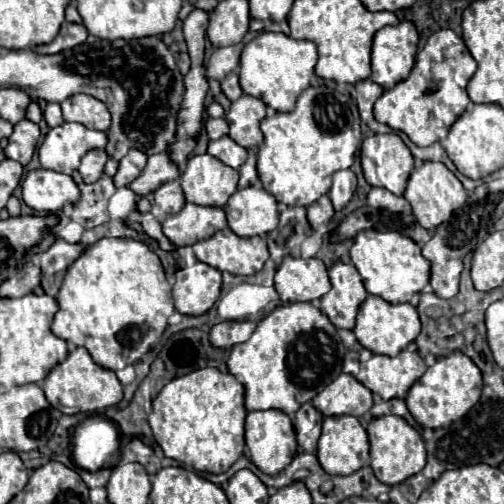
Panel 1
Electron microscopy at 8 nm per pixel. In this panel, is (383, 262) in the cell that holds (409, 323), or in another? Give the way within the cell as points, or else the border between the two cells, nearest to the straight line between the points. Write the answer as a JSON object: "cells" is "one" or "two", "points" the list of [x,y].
{"cells":"two","points":[[368,294],[381,297],[381,299],[384,299],[385,301],[388,301],[392,304],[410,303]]}

